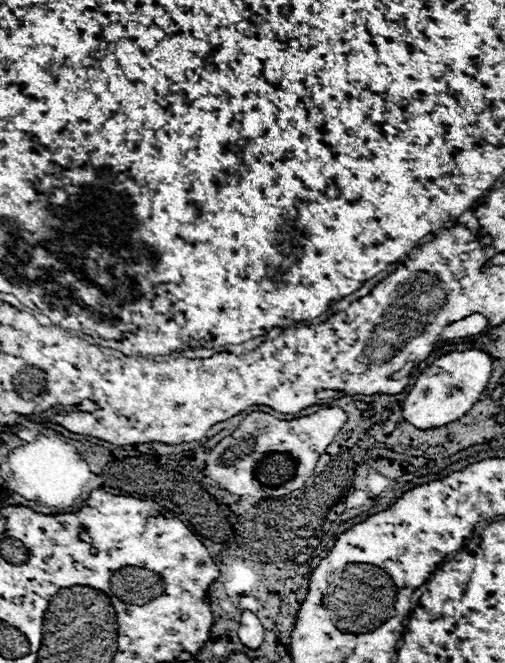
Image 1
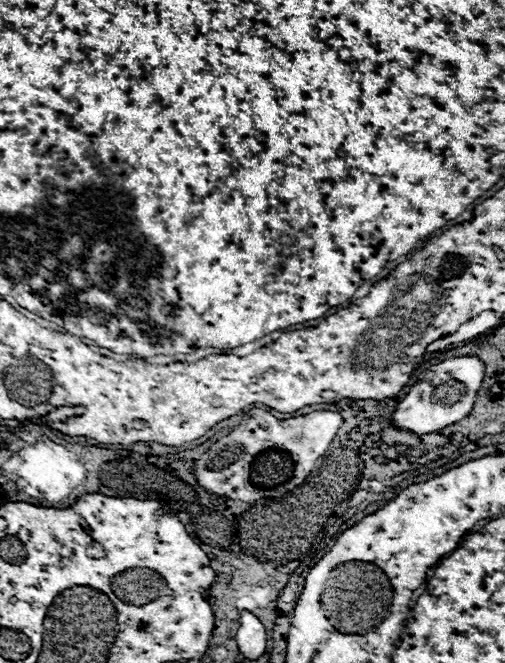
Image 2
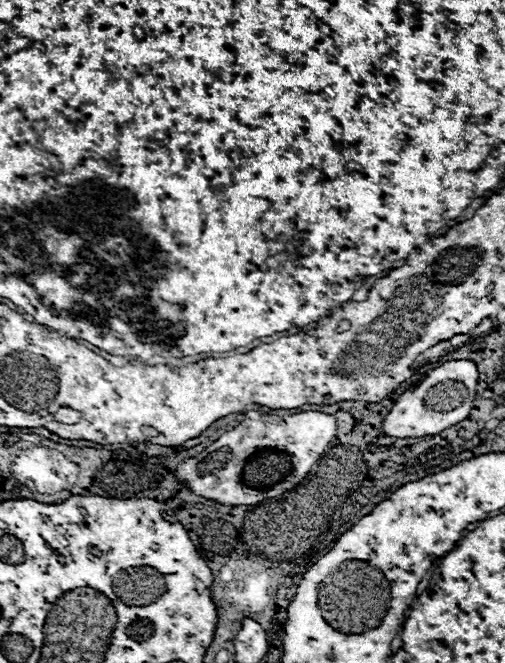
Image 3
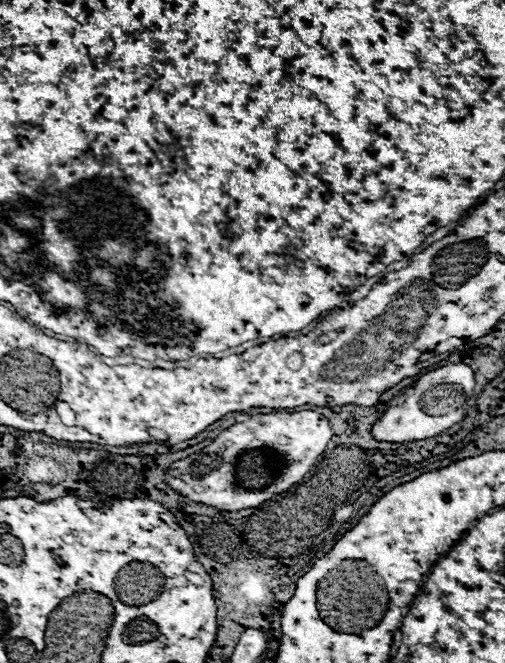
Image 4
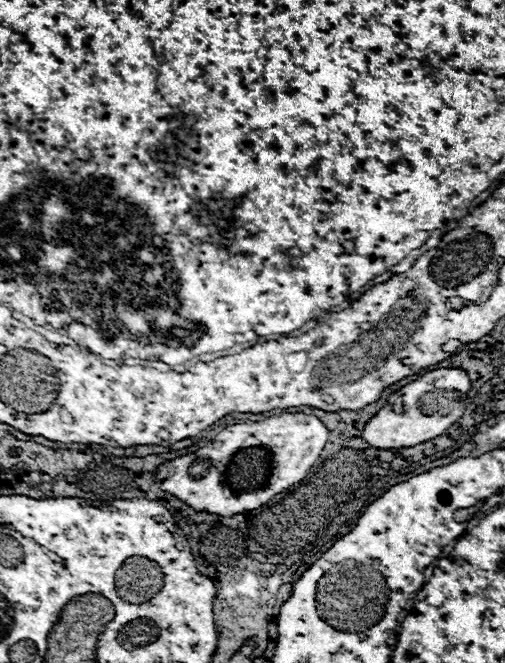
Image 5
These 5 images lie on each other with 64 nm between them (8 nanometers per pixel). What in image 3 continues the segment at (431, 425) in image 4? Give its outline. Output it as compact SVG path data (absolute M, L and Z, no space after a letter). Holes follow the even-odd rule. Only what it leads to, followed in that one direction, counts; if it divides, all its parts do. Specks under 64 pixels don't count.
M470 360L444 362L442 366L430 370L420 384L410 386L404 394L400 394L400 398L394 402L392 410L384 418L380 434L390 436L390 438L424 438L424 436L440 434L442 430L468 418L472 400L476 396L476 384L478 384L478 370L476 370L474 362L470 362ZM452 382L460 382L464 388L462 394L458 390L460 404L456 408L452 408L452 392L456 392L456 390L452 390ZM464 392L466 392L466 396L464 396ZM462 398L464 398L464 402L462 402Z

